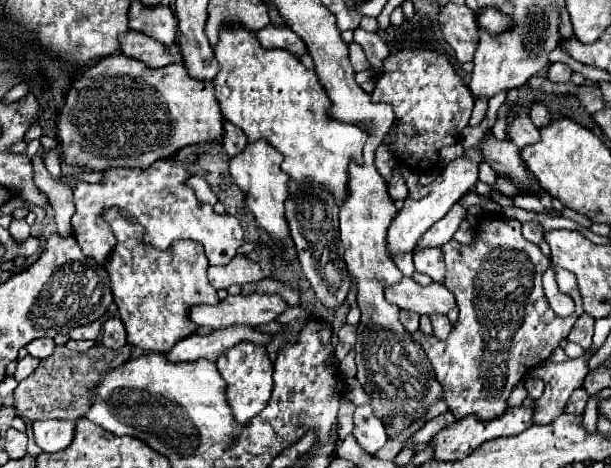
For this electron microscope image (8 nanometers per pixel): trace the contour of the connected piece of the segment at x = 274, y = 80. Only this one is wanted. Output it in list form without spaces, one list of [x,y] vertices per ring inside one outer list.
[[[225,25],[219,31],[219,41],[213,47],[215,59],[219,61],[219,75],[213,79],[215,95],[221,105],[221,113],[227,121],[243,129],[247,139],[253,143],[259,137],[267,139],[279,153],[283,153],[281,169],[297,181],[303,181],[305,177],[313,183],[321,183],[329,187],[329,191],[335,195],[337,205],[343,203],[345,191],[347,191],[347,165],[349,159],[357,159],[361,155],[361,147],[367,141],[367,135],[357,125],[349,123],[337,123],[335,119],[327,117],[329,99],[315,75],[313,69],[307,69],[295,55],[291,55],[285,49],[265,49],[261,47],[259,39],[253,31],[245,29],[243,25]]]

